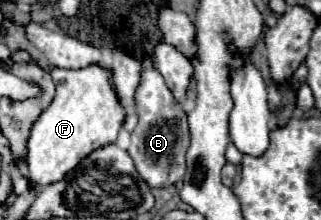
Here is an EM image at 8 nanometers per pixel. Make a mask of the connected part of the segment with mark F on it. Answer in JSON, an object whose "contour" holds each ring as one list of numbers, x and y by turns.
{"contour":[[85,66,83,70,51,68,57,94,49,108,33,124,27,142,27,180,33,186,45,186,61,180,69,170,73,170,81,158,89,156,93,150,117,140,121,124,127,116,115,86,111,84,113,72,103,66]]}

